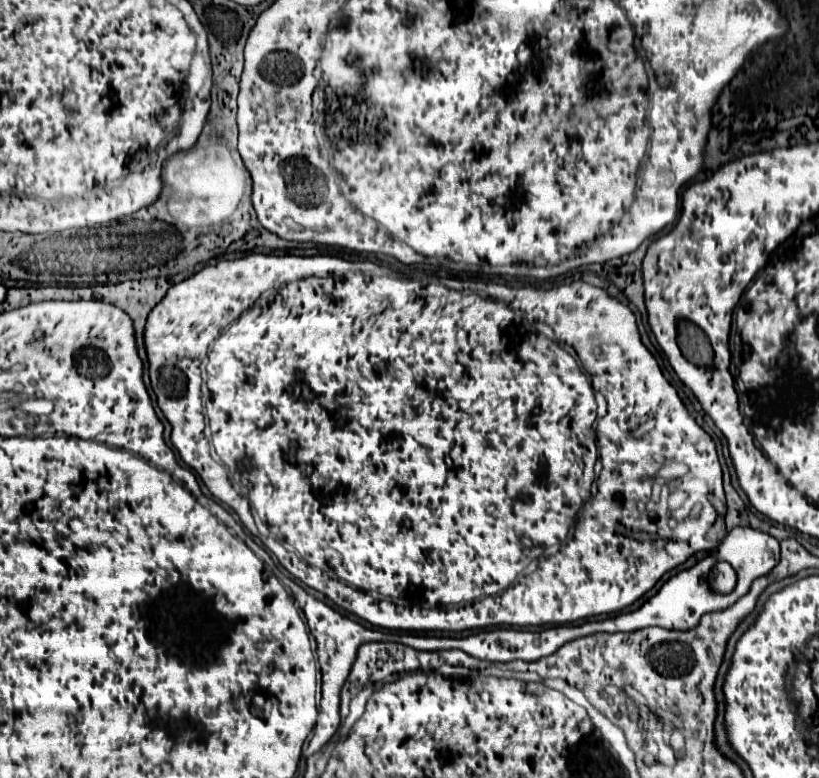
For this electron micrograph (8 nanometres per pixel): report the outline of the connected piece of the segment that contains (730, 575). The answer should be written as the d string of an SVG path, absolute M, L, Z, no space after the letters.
M717 561L712 569L713 580L709 581L712 589L719 591L719 593L729 593L735 587L737 575L733 571L733 567L727 561Z

